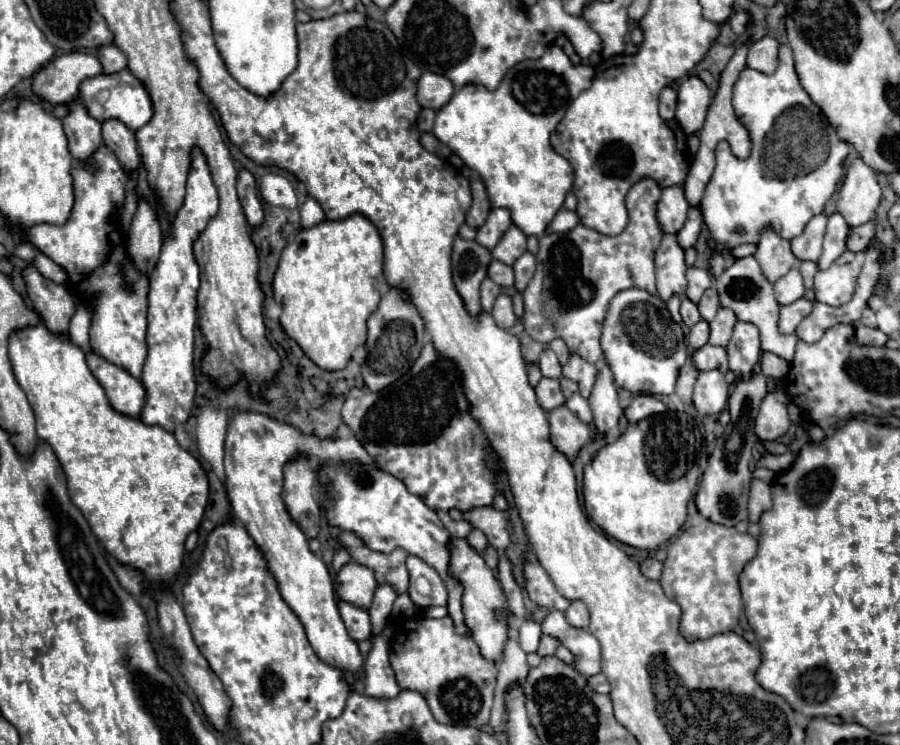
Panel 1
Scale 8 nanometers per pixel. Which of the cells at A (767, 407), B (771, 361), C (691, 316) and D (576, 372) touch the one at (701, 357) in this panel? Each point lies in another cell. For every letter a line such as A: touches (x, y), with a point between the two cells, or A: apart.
A: apart
B: apart
C: apart
D: apart

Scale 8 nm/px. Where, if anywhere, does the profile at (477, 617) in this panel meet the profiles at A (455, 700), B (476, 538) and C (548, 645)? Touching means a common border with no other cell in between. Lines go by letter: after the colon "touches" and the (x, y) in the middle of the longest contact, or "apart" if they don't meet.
A: touches (480, 651)
B: touches (471, 546)
C: apart

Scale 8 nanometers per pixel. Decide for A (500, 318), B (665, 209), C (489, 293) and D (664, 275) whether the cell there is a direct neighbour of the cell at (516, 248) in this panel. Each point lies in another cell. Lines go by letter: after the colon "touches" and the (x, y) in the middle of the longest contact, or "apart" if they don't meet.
A: apart
B: apart
C: apart
D: apart

